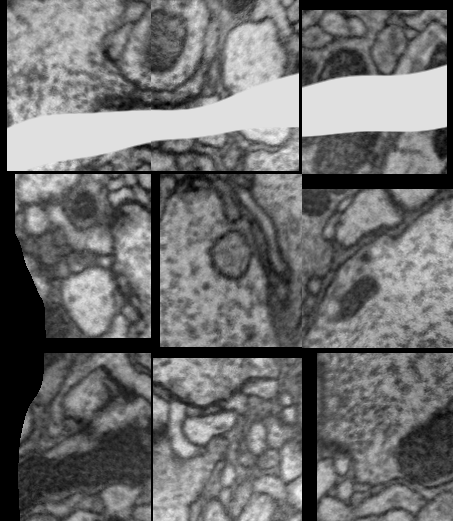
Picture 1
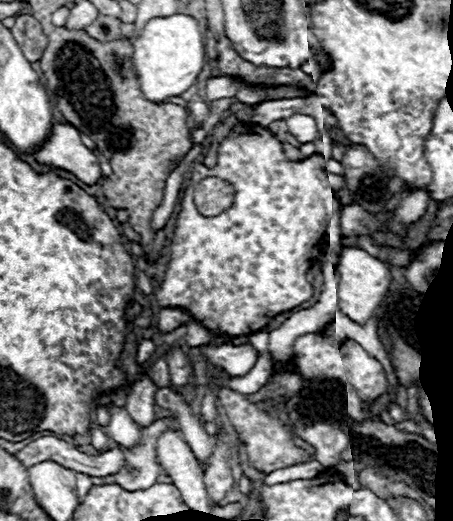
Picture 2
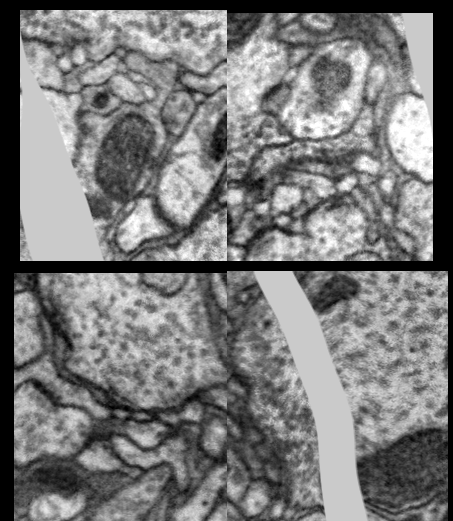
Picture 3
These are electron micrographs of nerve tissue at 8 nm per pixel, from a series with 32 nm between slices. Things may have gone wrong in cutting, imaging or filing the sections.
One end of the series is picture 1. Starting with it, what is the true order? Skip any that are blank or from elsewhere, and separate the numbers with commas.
1, 2, 3

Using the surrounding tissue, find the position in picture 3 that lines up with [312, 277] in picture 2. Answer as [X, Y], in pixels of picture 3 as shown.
[65, 350]

